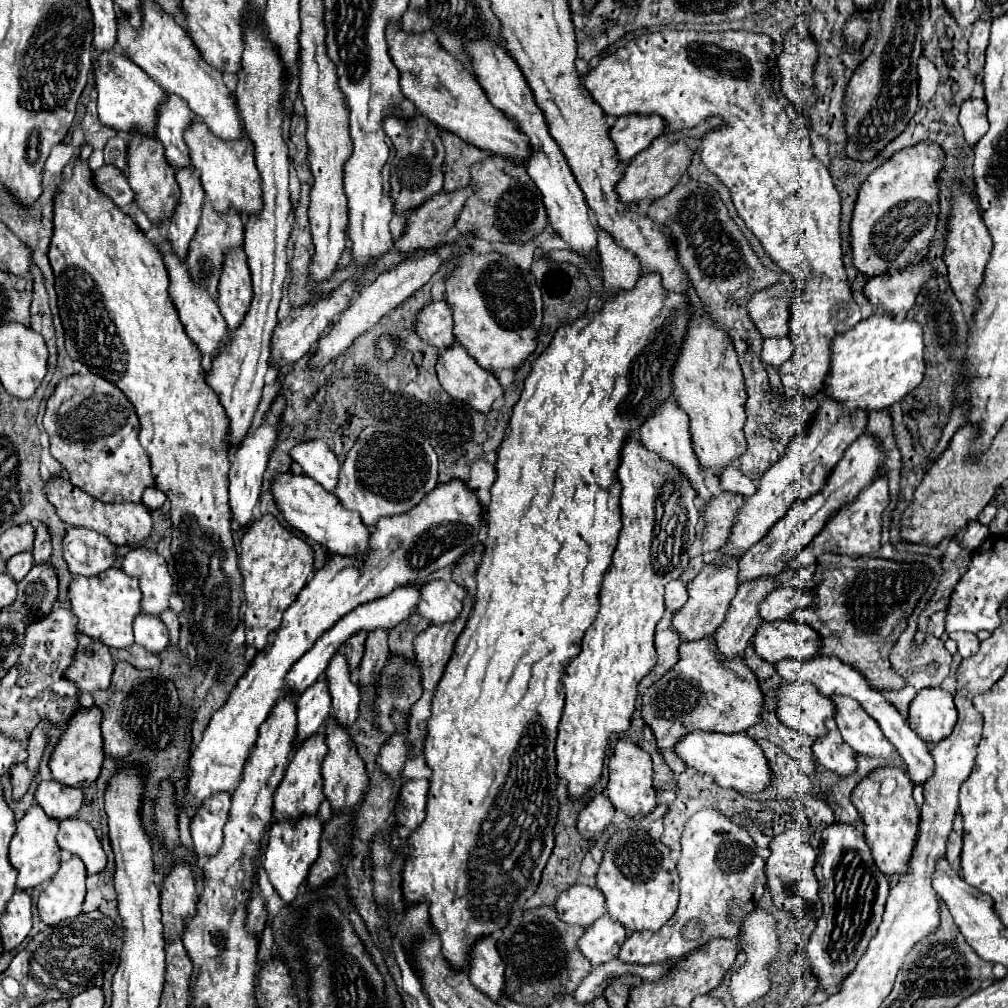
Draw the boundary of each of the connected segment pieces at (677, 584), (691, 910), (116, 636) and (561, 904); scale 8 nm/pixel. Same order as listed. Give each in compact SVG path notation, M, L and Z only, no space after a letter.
M672 580L664 588L664 608L666 612L676 612L684 606L686 600L686 584L680 580Z
M702 808L698 810L692 818L688 818L682 838L680 838L680 846L682 846L682 854L678 860L678 876L680 876L680 900L678 900L678 910L676 914L658 930L658 932L632 932L626 942L622 944L620 950L620 960L624 962L638 962L638 964L658 964L664 960L678 960L680 956L700 948L702 944L706 944L710 938L716 936L724 936L724 938L734 938L740 930L738 922L730 920L730 910L732 910L732 902L736 902L736 906L748 914L754 910L756 906L756 898L762 898L764 894L764 886L766 886L766 874L764 874L764 860L756 854L756 844L750 838L750 834L746 832L746 828L734 824L728 816L724 816L720 810L716 808Z
M108 568L92 578L72 578L68 588L72 614L78 618L78 632L100 640L110 648L128 648L132 640L132 620L140 612L140 588L138 580L120 572L120 568Z
M574 884L566 892L562 892L554 902L554 910L566 924L578 926L588 926L592 924L592 920L606 914L602 892L584 884Z

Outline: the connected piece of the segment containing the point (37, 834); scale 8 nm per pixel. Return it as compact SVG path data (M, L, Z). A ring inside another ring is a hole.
M32 804L30 810L24 814L24 818L18 822L16 834L8 850L8 860L18 872L16 890L32 890L40 884L46 884L54 876L54 872L58 872L60 848L56 844L56 828L58 828L58 822L46 816L38 804Z

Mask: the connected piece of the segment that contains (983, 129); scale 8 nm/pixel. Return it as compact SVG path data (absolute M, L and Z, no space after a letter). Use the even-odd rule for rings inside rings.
M966 100L960 108L960 126L964 130L964 138L970 146L976 144L988 132L986 120L986 104L984 100Z

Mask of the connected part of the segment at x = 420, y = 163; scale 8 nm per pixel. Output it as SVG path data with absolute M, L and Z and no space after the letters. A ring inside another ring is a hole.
M416 114L410 120L386 116L382 126L384 134L392 140L396 148L396 156L390 168L390 198L394 200L394 214L404 218L404 214L418 208L434 194L442 192L444 146L438 136L438 126L428 122L422 114Z

